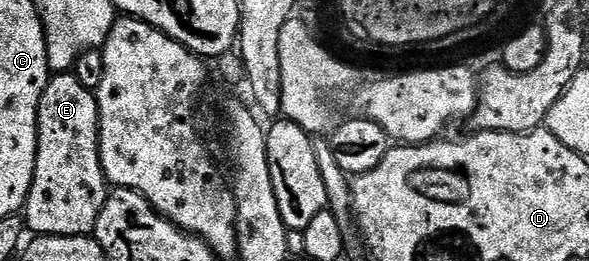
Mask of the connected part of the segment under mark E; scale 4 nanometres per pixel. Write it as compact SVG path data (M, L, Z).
M58 73L51 78L50 84L44 89L40 109L38 110L38 152L36 153L36 169L34 180L30 186L30 192L26 198L24 208L24 223L27 228L34 230L35 236L40 235L84 235L93 236L96 229L96 221L100 217L100 209L104 209L104 201L108 194L106 174L100 161L98 152L98 97L91 88L80 85L80 81L72 73Z

